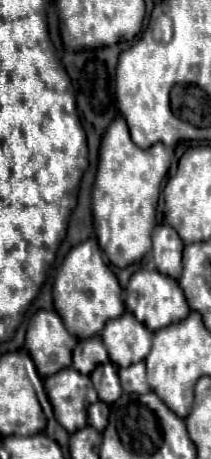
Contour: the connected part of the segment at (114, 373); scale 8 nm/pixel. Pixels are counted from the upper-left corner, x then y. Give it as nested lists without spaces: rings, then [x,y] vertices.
[[[112,362],[106,365],[98,365],[98,369],[90,375],[94,389],[98,391],[98,398],[104,403],[114,403],[122,395],[122,387],[118,377],[118,367]]]

